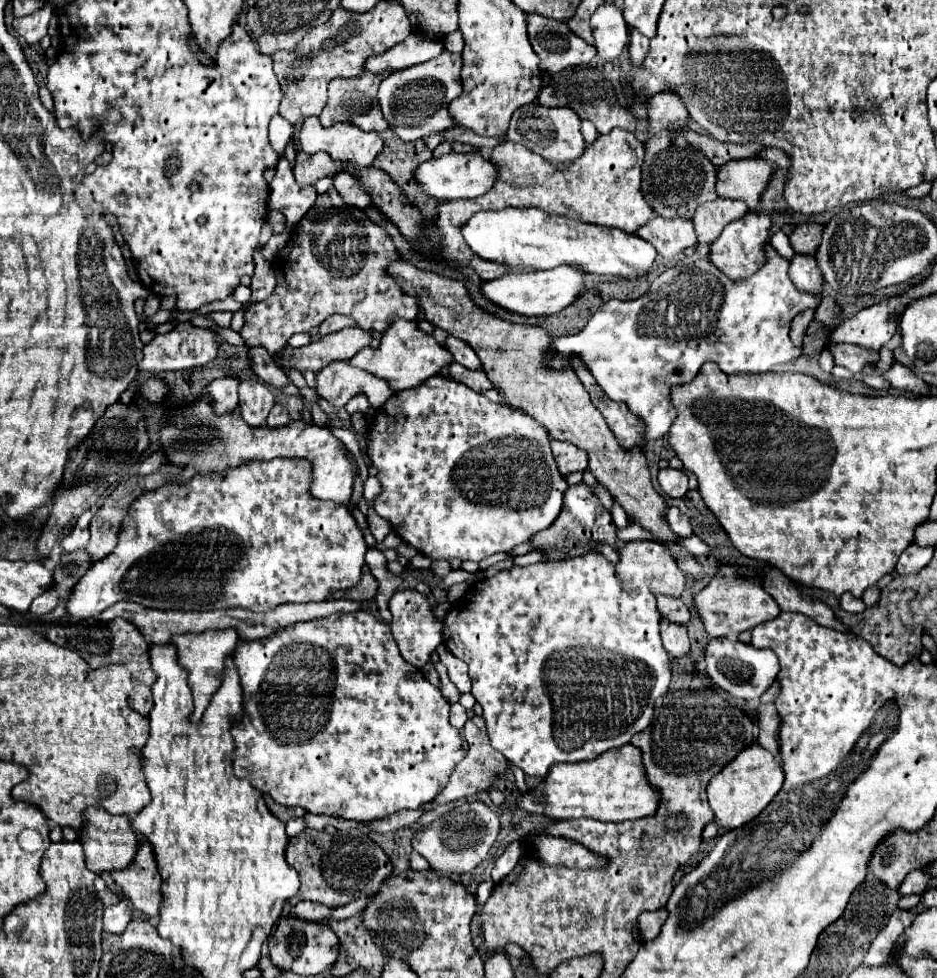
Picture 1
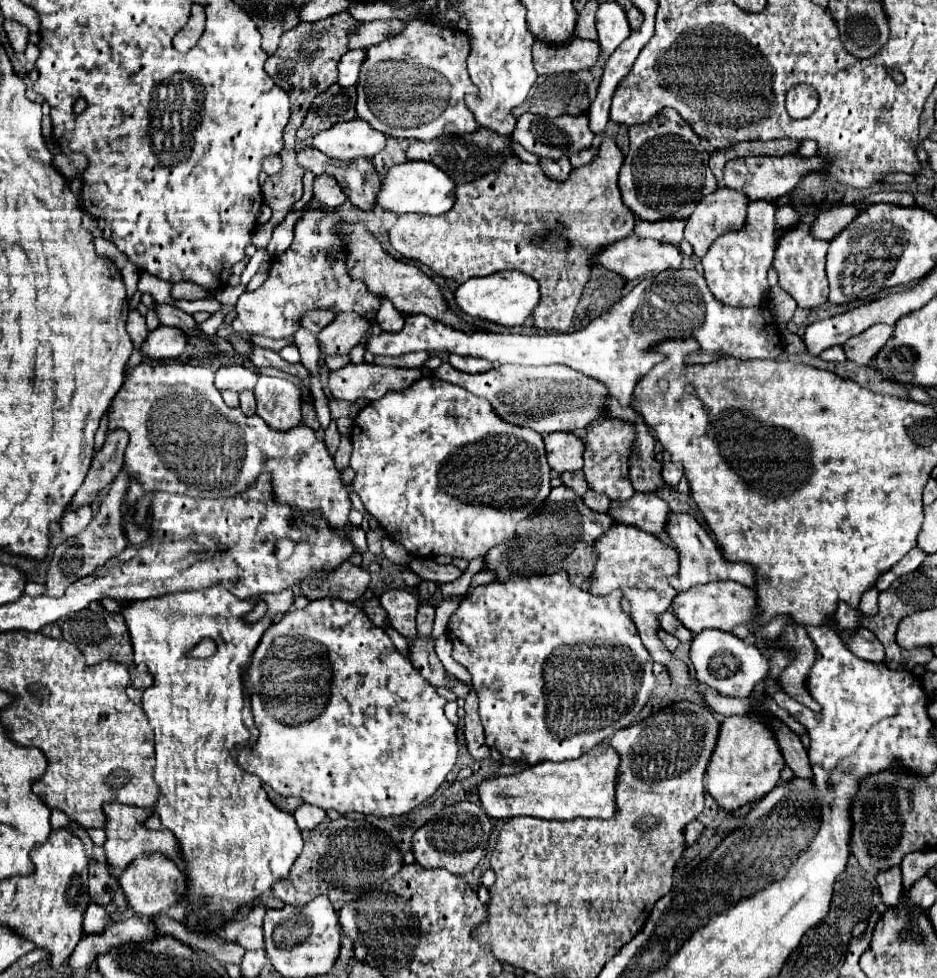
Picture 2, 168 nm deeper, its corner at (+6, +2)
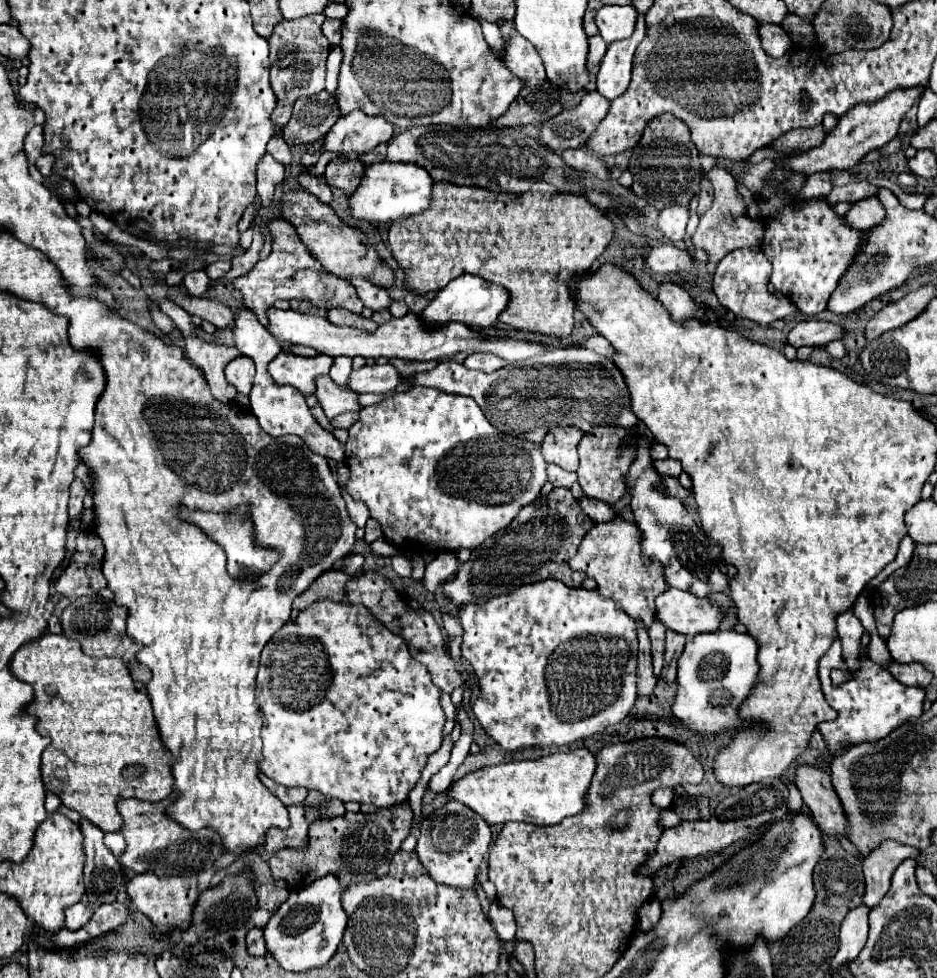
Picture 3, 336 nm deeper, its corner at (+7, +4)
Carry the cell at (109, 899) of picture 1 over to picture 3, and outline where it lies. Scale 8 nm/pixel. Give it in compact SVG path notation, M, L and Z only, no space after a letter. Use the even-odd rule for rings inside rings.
M80 819L80 831L84 835L86 849L86 867L84 867L84 887L92 905L104 905L116 901L116 895L122 887L122 865L102 843L104 833L86 821Z

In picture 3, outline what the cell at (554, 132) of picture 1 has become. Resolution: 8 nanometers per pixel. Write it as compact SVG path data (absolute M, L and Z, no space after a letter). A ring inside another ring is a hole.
M588 91L578 107L562 111L546 121L540 131L540 139L556 153L582 147L596 131L598 123L606 117L608 109L610 101L606 97L602 97L598 91Z

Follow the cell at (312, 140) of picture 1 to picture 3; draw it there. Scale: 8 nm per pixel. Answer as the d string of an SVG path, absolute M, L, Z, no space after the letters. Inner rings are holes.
M352 111L350 115L340 117L330 133L324 137L322 144L313 155L301 158L304 167L318 161L327 151L338 153L368 153L378 145L388 143L394 135L394 127L382 115L366 115L362 111Z

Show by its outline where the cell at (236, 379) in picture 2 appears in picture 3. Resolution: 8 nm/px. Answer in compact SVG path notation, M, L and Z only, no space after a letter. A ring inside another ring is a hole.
M240 355L234 361L230 361L226 365L226 379L242 393L248 395L252 389L252 381L254 381L254 361L250 361L250 357Z

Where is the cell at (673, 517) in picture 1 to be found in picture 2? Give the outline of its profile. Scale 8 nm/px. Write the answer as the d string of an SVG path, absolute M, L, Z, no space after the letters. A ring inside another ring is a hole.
M635 493L625 503L611 503L607 513L625 525L633 525L657 537L665 537L667 515L671 513L671 507L655 493Z

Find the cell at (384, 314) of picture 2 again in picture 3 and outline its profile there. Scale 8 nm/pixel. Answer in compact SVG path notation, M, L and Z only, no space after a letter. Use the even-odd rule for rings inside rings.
M350 277L348 281L350 281L350 285L354 285L354 289L356 289L358 297L362 299L364 307L370 307L372 311L380 311L380 309L392 305L392 299L386 293L386 289L370 283L368 279L364 279L364 277Z

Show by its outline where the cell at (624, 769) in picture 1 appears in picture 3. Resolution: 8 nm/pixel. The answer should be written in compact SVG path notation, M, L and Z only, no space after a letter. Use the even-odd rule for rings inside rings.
M588 749L552 753L532 761L512 761L488 765L454 781L446 791L450 801L458 801L478 813L488 825L508 821L532 825L556 825L564 817L584 809L586 789L596 771L596 759Z

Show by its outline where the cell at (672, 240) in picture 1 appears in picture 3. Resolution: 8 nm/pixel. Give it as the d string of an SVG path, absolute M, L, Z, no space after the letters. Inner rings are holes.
M670 205L670 207L664 207L660 211L658 227L662 229L662 233L666 235L668 241L682 243L684 235L686 235L686 223L688 223L688 219L690 219L690 207Z

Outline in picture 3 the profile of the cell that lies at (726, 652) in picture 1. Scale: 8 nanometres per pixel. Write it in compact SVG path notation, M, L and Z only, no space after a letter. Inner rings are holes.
M718 629L714 633L700 633L692 637L676 661L676 699L672 703L674 719L678 719L690 733L700 733L702 737L728 731L736 733L742 727L738 709L758 683L760 665L756 661L756 655L758 643L754 641L754 637L750 637L748 633L738 633L734 629Z

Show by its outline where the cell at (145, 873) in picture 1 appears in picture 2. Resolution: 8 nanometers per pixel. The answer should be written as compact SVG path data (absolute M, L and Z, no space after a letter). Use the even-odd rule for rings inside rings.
M145 853L139 855L127 869L123 869L119 877L119 885L127 897L129 909L133 909L139 915L153 917L161 911L167 911L171 905L175 905L185 895L185 875L183 871L165 855L161 853Z

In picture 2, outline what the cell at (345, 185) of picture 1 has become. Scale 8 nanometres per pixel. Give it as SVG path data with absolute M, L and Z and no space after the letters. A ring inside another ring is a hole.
M321 175L321 177L315 177L315 185L313 185L313 195L315 199L329 207L329 209L335 209L339 205L343 205L343 201L347 199L343 195L343 189L339 187L339 183L335 179L331 179L331 175Z

